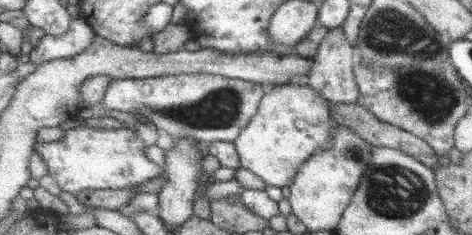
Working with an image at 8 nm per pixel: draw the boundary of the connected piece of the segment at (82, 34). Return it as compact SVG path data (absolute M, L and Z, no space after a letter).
M83 16L73 19L63 36L45 35L31 54L30 63L40 65L56 59L74 58L94 44L98 32Z

